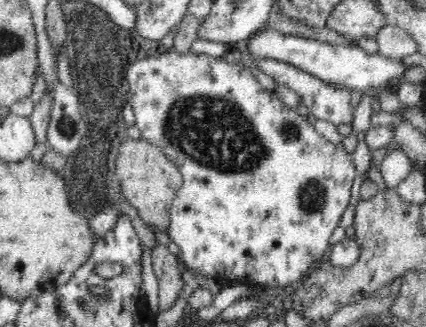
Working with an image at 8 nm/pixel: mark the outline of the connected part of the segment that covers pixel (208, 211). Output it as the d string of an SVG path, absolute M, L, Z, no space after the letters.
M172 49L168 53L159 55L159 57L149 57L149 59L135 61L135 63L133 63L133 65L129 65L129 69L127 69L127 100L128 103L130 103L134 113L135 126L141 132L142 138L147 142L150 142L154 147L159 148L165 157L170 159L182 173L182 186L178 189L178 192L172 199L172 206L170 209L170 225L166 229L168 236L176 243L176 245L178 245L180 249L180 257L186 266L189 269L195 269L195 271L206 275L207 278L215 278L220 282L229 281L229 279L243 279L243 281L247 281L249 285L269 286L271 288L278 286L285 287L293 285L295 282L299 282L299 279L303 278L303 275L310 270L310 267L313 266L315 262L321 261L323 257L328 256L327 251L329 248L329 239L331 239L333 231L337 229L337 225L339 225L339 221L341 221L341 215L345 213L345 209L347 209L347 207L349 207L349 203L351 203L351 187L353 187L353 181L355 181L355 166L353 164L354 161L352 159L352 155L347 153L343 147L335 146L333 143L329 143L325 137L321 137L317 134L313 124L307 122L306 116L301 116L297 114L295 109L289 108L287 103L283 103L283 99L279 98L279 95L275 94L275 91L268 91L267 87L263 87L263 83L259 83L247 67L227 63L227 61L221 57L219 59L215 59L215 57L205 54L196 55L195 53L189 52L186 55L182 55L173 52L174 50Z

